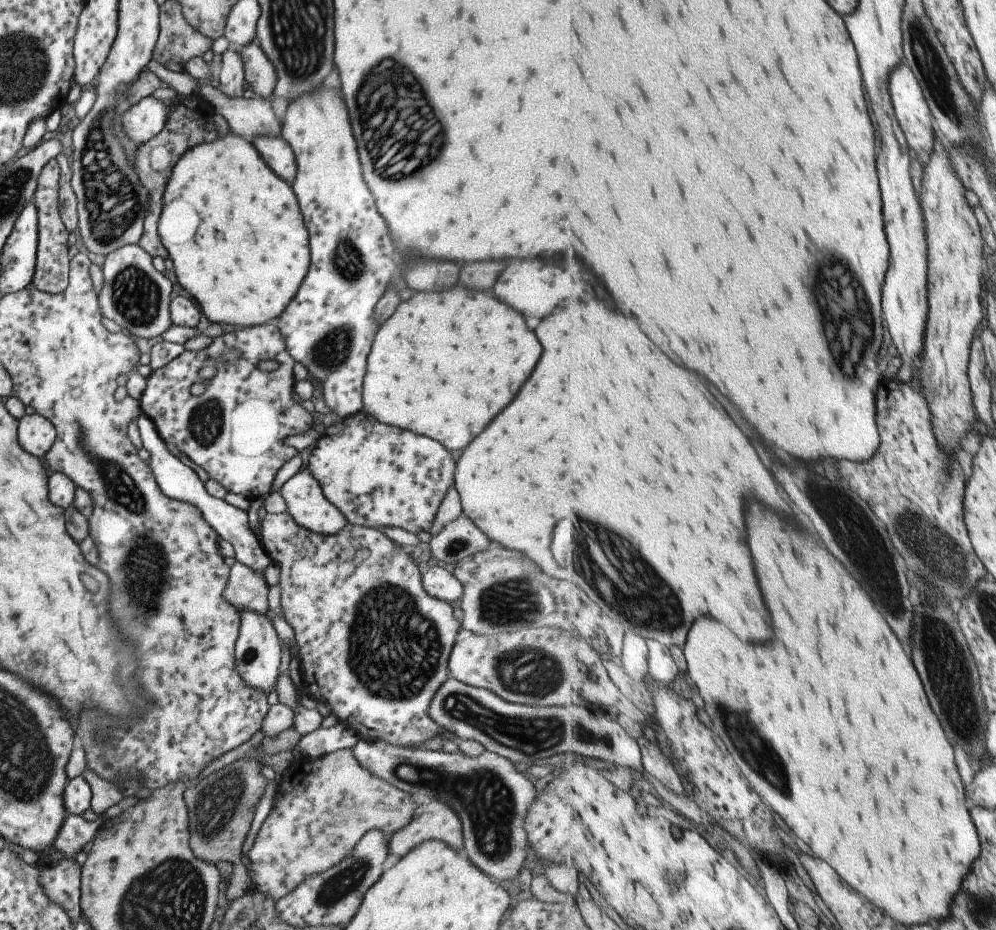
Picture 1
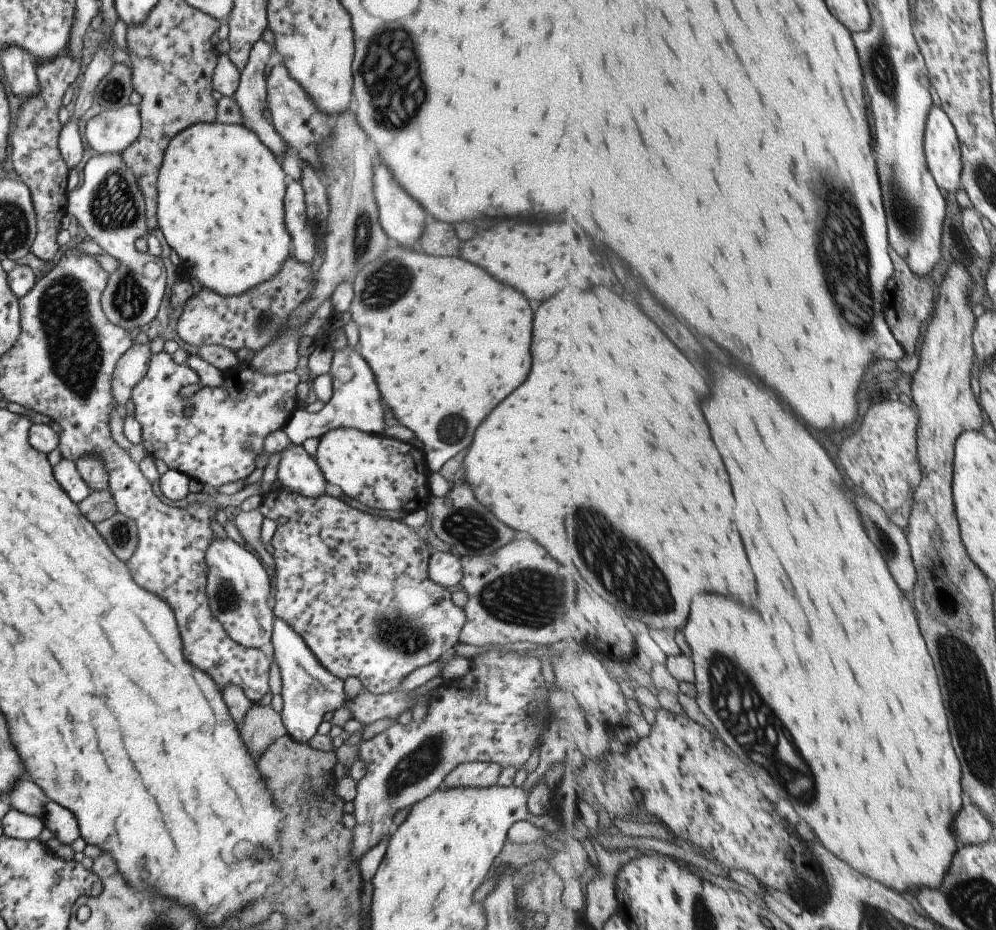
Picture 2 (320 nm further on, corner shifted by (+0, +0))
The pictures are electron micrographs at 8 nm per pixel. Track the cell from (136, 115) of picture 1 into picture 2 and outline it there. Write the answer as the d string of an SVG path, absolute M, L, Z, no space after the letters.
M127 103L117 110L103 111L85 123L83 134L97 154L121 153L140 131L138 105Z

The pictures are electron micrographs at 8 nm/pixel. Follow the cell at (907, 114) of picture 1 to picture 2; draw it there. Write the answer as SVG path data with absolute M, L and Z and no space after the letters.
M932 107L924 143L929 168L941 190L957 192L962 188L961 144L959 144L957 132L953 128L953 122L949 120L949 116L943 112L941 107Z

